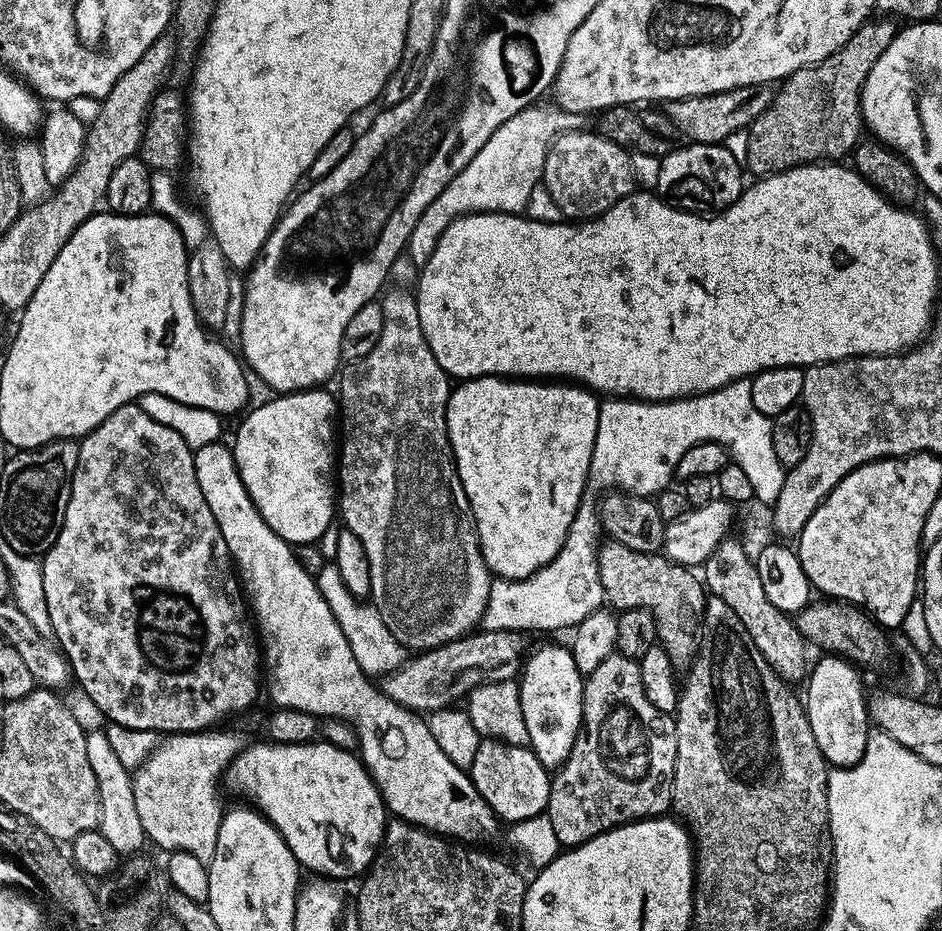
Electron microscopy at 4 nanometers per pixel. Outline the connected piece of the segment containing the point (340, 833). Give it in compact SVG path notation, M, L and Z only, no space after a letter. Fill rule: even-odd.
M327 742L306 744L249 743L226 769L226 780L245 796L256 811L280 831L294 858L312 874L341 882L347 876L359 877L368 871L384 839L386 809L384 800L356 752L347 752Z

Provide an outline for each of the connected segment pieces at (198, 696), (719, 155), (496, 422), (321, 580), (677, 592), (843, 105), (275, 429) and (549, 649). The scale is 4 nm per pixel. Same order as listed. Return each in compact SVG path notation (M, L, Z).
M136 402L118 406L114 414L110 414L94 431L79 441L79 446L78 466L72 475L70 502L66 506L64 525L54 546L50 546L50 550L44 553L41 563L51 631L63 644L75 679L84 683L85 695L101 707L111 723L159 734L215 729L221 723L219 720L242 711L259 694L262 648L242 591L242 581L226 546L226 538L222 538L222 530L214 513L210 511L210 506L206 506L202 486L198 486L193 449L189 448L182 434L170 430L170 426L162 426L162 422L154 422L154 418L150 418L150 414L146 414L146 410L142 410Z
M693 144L673 147L671 154L660 161L655 191L661 200L674 208L697 214L719 214L739 198L746 187L740 177L742 164L735 160L733 149L724 144Z
M479 376L473 380L461 380L449 391L446 406L446 426L456 459L456 473L462 478L466 498L476 519L476 533L488 571L493 577L506 580L525 580L542 566L546 566L562 550L570 522L578 514L578 506L585 499L584 487L589 487L588 471L594 454L594 442L598 438L598 414L601 401L597 393L576 382L541 382L536 378L505 378L502 376Z
M328 562L324 566L316 576L316 584L320 588L322 598L326 598L326 606L330 606L338 626L342 626L342 634L346 634L346 642L350 642L350 650L360 669L368 673L369 677L380 678L400 667L406 659L406 649L386 626L386 622L382 622L377 608L355 596L347 588L335 563Z
M609 539L596 550L598 578L602 578L605 601L613 609L644 608L656 623L659 647L666 650L670 662L677 670L692 667L692 660L700 648L700 629L704 615L706 589L701 577L691 567L675 564L660 552L630 550Z
M880 19L884 20L876 20L873 24L862 23L848 42L838 50L834 50L834 54L822 58L822 62L792 72L775 89L770 107L762 110L762 114L758 114L755 122L746 129L746 137L748 136L746 139L748 148L746 168L747 171L749 168L753 172L753 177L773 176L803 164L840 162L851 157L856 145L862 139L862 133L860 133L860 128L862 132L862 113L860 111L862 88L870 70L874 70L874 62L878 62L878 58L882 58L882 50L886 50L886 46L890 46L890 42L896 37L898 31L895 19Z
M317 386L309 388L303 392L289 392L287 394L276 394L265 404L260 404L240 425L236 428L236 441L231 441L232 457L238 466L238 474L242 478L242 482L246 486L246 490L250 494L250 498L254 502L254 506L258 510L258 514L262 514L262 518L266 522L266 526L270 526L270 530L274 530L274 534L278 534L287 544L299 546L299 544L315 545L321 538L323 531L334 521L334 517L338 512L338 488L334 483L334 473L338 468L338 400L335 395L332 396L328 392L323 392L323 387Z
M544 644L530 656L523 661L518 676L522 718L526 718L528 731L527 747L544 768L555 770L566 762L580 732L585 677L574 666L572 653L565 645L563 648L560 644Z

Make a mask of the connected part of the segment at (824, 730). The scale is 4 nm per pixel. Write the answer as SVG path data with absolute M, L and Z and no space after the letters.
M835 654L821 655L821 660L811 665L806 676L808 684L808 700L806 699L806 711L810 730L814 730L814 738L818 742L818 750L823 754L829 765L838 768L849 768L857 764L863 758L866 750L867 736L870 731L870 717L866 703L866 692L864 696L864 684L860 681L857 665L843 656Z

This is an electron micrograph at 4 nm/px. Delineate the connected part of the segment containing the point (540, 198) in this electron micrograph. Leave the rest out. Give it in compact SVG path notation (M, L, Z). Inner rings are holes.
M533 106L524 108L514 118L507 120L474 154L467 166L444 187L442 194L426 206L422 218L412 231L412 240L421 240L425 246L431 246L440 239L440 235L460 216L471 216L474 212L511 212L520 214L525 211L530 220L561 219L560 207L550 198L550 190L546 190L541 183L544 174L544 163L548 157L548 149L553 140L561 132L571 132L581 127L581 117L575 112L564 112L558 106L540 108Z

